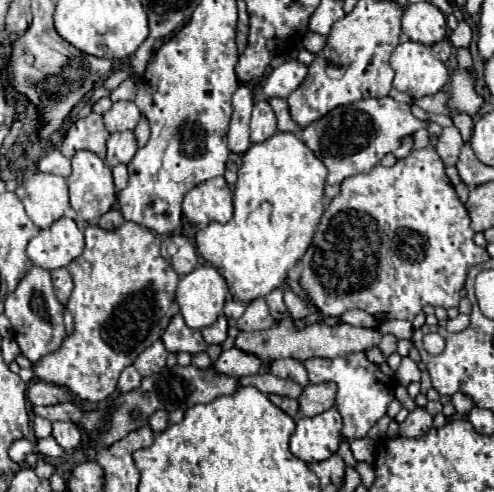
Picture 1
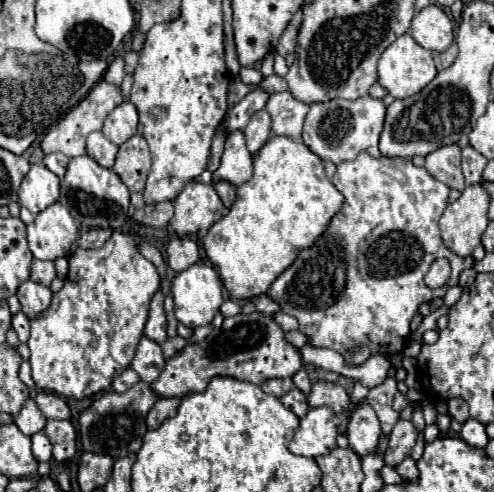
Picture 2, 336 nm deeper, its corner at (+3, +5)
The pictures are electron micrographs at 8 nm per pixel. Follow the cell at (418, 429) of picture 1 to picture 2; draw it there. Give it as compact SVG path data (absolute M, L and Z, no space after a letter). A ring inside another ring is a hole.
M398 420L388 438L388 448L384 454L386 464L398 466L406 456L410 456L416 436L418 436L418 430L410 420Z

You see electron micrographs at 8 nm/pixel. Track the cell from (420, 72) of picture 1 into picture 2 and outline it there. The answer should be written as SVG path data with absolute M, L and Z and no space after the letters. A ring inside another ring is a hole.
M410 34L400 36L396 42L392 42L378 62L378 82L394 96L394 98L408 98L418 94L428 82L432 82L436 76L434 58L428 50L424 50L420 44L414 42Z

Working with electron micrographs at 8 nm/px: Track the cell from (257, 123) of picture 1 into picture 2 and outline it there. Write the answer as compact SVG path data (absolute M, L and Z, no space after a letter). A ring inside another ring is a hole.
M258 110L252 116L252 120L248 122L248 126L244 128L244 136L246 136L248 150L252 154L260 150L266 144L266 140L270 138L270 114L266 110Z

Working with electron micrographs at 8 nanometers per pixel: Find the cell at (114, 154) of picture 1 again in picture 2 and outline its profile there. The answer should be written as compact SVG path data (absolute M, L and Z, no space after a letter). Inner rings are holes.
M92 132L92 134L88 136L86 152L88 152L88 156L92 156L100 166L112 168L112 166L114 166L114 158L116 158L116 154L118 154L118 146L116 146L114 142L110 142L102 132Z

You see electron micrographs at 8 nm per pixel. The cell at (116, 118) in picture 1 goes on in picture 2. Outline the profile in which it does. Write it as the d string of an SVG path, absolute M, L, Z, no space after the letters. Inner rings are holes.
M122 102L120 106L116 106L106 122L104 122L104 136L110 138L114 144L124 144L130 136L134 136L138 130L138 112L136 106L132 106L132 102Z

